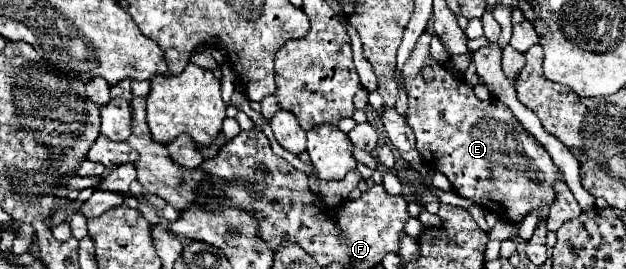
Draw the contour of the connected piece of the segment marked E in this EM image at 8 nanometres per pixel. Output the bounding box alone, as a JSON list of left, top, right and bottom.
[402,30,558,222]

